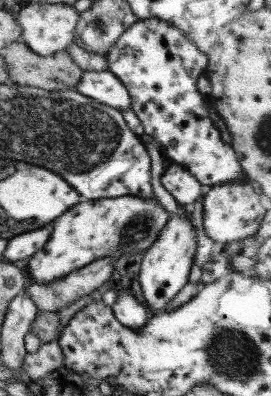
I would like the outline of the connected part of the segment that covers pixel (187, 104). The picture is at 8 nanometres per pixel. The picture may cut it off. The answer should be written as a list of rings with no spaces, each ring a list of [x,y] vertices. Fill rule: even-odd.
[[[157,19],[135,20],[135,23],[124,29],[111,46],[105,55],[106,69],[111,71],[128,91],[129,108],[141,122],[144,133],[159,143],[169,164],[172,162],[181,164],[204,188],[247,178],[230,144],[221,139],[219,132],[211,123],[206,105],[202,103],[202,96],[197,92],[195,82],[197,77],[203,74],[208,60],[203,51],[200,51],[191,40],[187,40],[183,32],[173,24]]]

